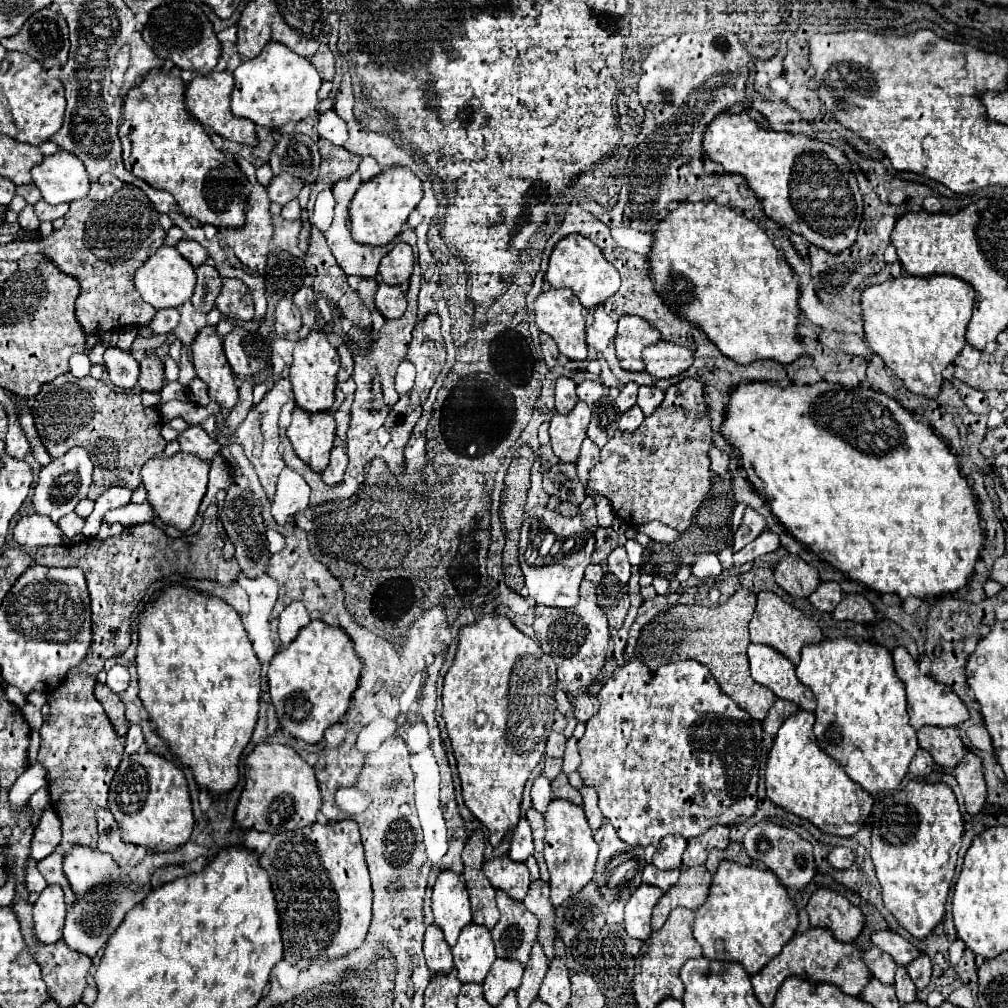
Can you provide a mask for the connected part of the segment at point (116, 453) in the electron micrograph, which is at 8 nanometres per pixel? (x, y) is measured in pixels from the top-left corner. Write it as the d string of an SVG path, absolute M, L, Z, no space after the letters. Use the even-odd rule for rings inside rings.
M72 373L60 375L54 381L42 385L40 393L30 399L30 413L34 417L34 425L38 435L48 449L50 457L62 457L72 447L84 447L90 453L90 461L94 463L92 485L88 489L88 499L96 501L108 487L126 487L134 491L140 483L140 469L152 457L162 457L166 441L160 435L160 415L156 407L142 407L138 393L116 393L108 383L96 381L94 377L86 375L82 379L74 377Z

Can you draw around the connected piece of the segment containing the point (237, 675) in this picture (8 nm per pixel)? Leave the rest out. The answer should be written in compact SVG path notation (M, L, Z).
M176 585L170 587L162 593L158 593L156 601L150 603L146 607L146 611L140 615L140 627L138 627L138 635L140 635L140 643L138 643L138 655L136 655L136 667L138 667L138 685L140 685L140 699L150 715L150 721L154 721L156 725L156 733L168 743L168 749L172 755L176 755L180 759L182 765L190 767L196 779L198 789L208 789L210 795L218 797L222 793L228 793L234 789L234 785L238 783L238 765L240 765L240 757L242 751L246 749L246 745L250 743L256 719L258 719L258 709L260 709L260 661L252 649L252 641L248 639L246 629L242 627L242 619L240 615L226 605L222 599L218 597L208 597L196 591L186 591L184 587Z

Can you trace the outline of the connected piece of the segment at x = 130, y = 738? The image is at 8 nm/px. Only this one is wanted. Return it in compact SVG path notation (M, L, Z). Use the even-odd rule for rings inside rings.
M132 725L128 735L126 735L126 753L132 755L136 751L142 749L142 743L144 743L144 735L142 735L142 729L138 725Z

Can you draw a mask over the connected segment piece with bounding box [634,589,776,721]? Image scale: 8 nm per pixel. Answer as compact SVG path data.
M748 589L736 591L726 603L714 607L700 605L674 605L668 611L660 613L652 619L640 633L636 645L636 659L644 661L646 667L658 669L660 665L678 661L678 659L694 659L706 665L720 685L722 693L726 693L740 709L750 713L752 719L764 721L770 705L774 705L776 695L752 681L748 669L746 649L750 645L748 639L748 623L752 619L756 607L756 595Z

